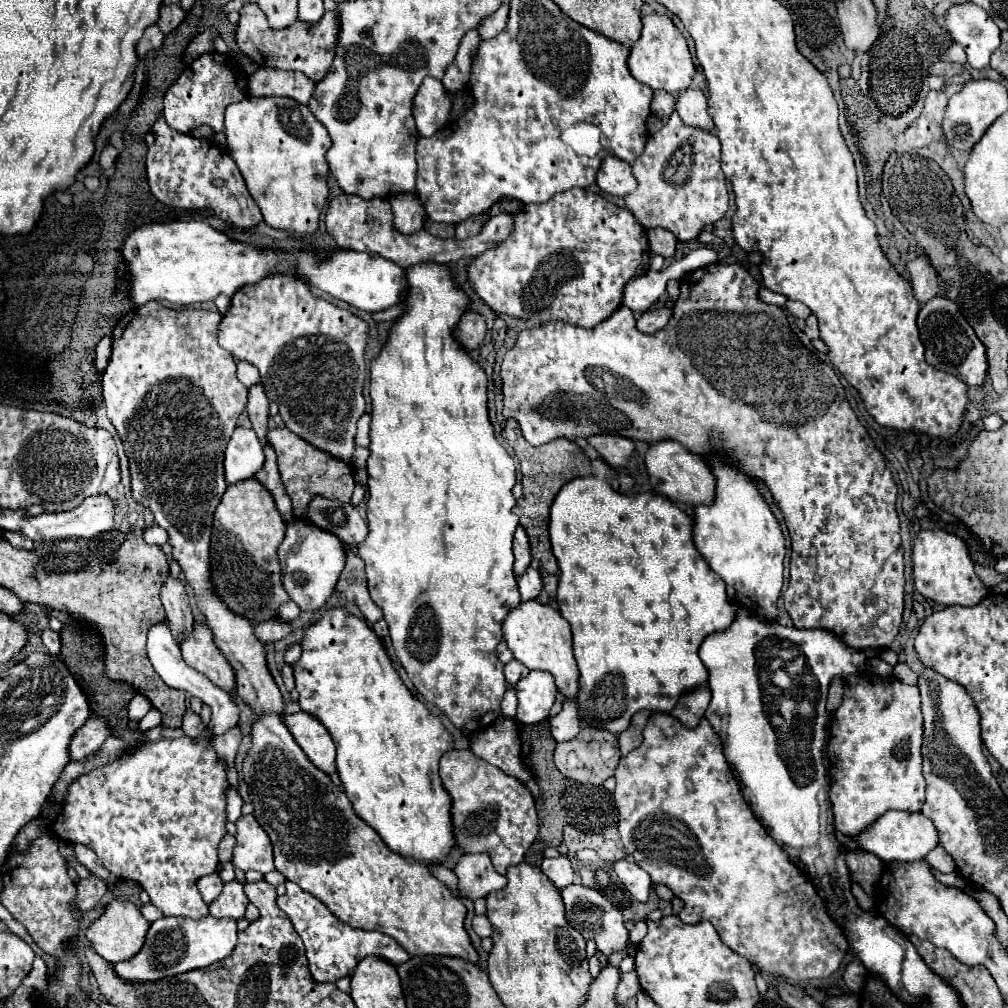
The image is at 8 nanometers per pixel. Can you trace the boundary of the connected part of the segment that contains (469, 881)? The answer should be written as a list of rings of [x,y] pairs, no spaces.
[[[486,852],[462,856],[454,872],[458,876],[460,896],[470,900],[484,898],[488,892],[502,890],[507,884],[506,876],[495,871]]]

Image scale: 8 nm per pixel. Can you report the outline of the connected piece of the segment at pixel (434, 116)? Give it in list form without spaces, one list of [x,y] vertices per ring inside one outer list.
[[[426,78],[414,96],[414,120],[420,136],[432,136],[450,120],[452,100],[444,84],[436,78]]]

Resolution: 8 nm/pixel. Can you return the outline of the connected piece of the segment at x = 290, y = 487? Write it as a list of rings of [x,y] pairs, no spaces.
[[[288,428],[270,430],[268,442],[274,446],[274,450],[278,454],[280,476],[282,476],[284,488],[292,500],[294,516],[302,518],[302,514],[306,512],[304,508],[316,494],[322,494],[326,498],[340,500],[340,502],[350,502],[352,490],[354,490],[354,470],[348,462],[342,462],[336,456],[328,456],[328,452],[320,452],[318,448],[312,448],[312,444],[308,444],[306,440],[302,440]]]

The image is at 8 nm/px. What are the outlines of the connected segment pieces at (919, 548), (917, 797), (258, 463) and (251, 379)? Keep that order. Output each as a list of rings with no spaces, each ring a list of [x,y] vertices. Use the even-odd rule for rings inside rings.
[[[920,530],[916,534],[912,546],[912,578],[918,594],[944,606],[974,606],[988,594],[988,588],[974,572],[966,544],[944,530]]]
[[[868,674],[868,676],[850,676],[846,678],[844,682],[846,690],[844,690],[844,700],[842,700],[842,706],[834,712],[832,716],[832,724],[830,724],[830,742],[828,742],[828,758],[830,758],[830,782],[832,782],[832,788],[830,788],[830,802],[832,802],[832,812],[834,812],[834,826],[838,832],[850,836],[850,838],[856,838],[860,836],[860,832],[864,832],[866,828],[870,828],[876,818],[880,818],[884,812],[888,810],[908,810],[908,812],[918,812],[922,810],[924,806],[924,790],[926,790],[926,782],[924,782],[924,776],[922,776],[922,754],[920,754],[920,748],[922,748],[922,712],[920,712],[920,692],[918,692],[918,686],[910,686],[910,684],[904,684],[900,680],[894,680],[894,678],[880,678],[880,676],[874,676],[874,674]]]
[[[236,428],[224,458],[224,476],[228,484],[238,484],[252,478],[264,464],[264,448],[256,432],[246,428]]]
[[[238,362],[238,380],[246,386],[246,388],[252,388],[256,384],[260,384],[260,376],[258,376],[258,370],[248,364],[248,362]]]

